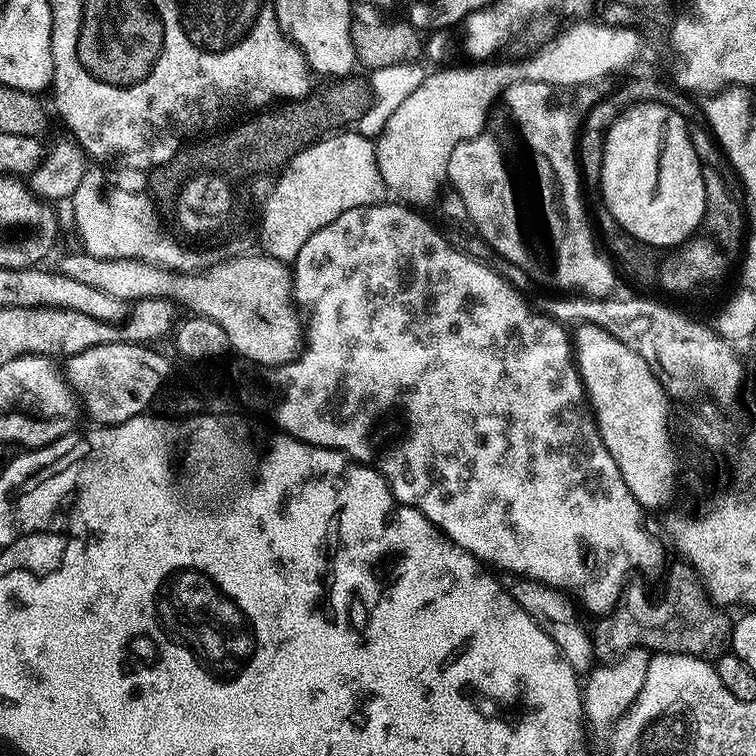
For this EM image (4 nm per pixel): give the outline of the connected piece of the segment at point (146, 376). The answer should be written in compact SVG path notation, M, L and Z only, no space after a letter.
M123 342L118 344L103 344L102 346L90 346L90 350L82 350L78 354L74 354L73 356L67 357L63 361L62 364L62 376L64 380L67 381L68 387L72 391L72 395L78 401L79 407L82 409L83 415L84 412L86 415L92 419L92 422L95 422L100 426L107 426L110 424L121 424L122 422L126 422L130 418L134 418L135 416L145 415L153 407L154 401L157 396L160 395L162 389L165 387L164 379L168 376L168 360L163 356L160 352L155 352L155 347L149 346L148 344L125 344Z

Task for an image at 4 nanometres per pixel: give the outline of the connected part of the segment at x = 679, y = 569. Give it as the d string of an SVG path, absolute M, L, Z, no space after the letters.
M679 562L672 569L669 567L668 585L664 588L660 600L651 600L640 588L625 587L623 596L620 597L615 608L611 612L601 615L600 620L594 624L592 632L592 644L596 647L596 660L600 662L611 662L617 656L629 652L631 648L646 648L649 653L673 652L674 654L686 654L687 656L699 656L701 658L716 658L729 647L732 638L733 621L723 607L717 604L704 589L704 582L692 569L691 564Z

